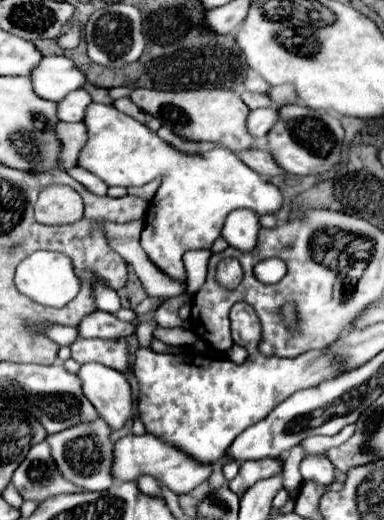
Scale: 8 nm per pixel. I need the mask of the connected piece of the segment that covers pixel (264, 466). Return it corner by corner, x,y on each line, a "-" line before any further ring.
267,458
267,460
251,460
243,462
239,468
239,474
229,482
229,488
237,494
243,496
247,488
251,488
255,482
263,478
271,478
279,472
283,472
285,460
283,458

